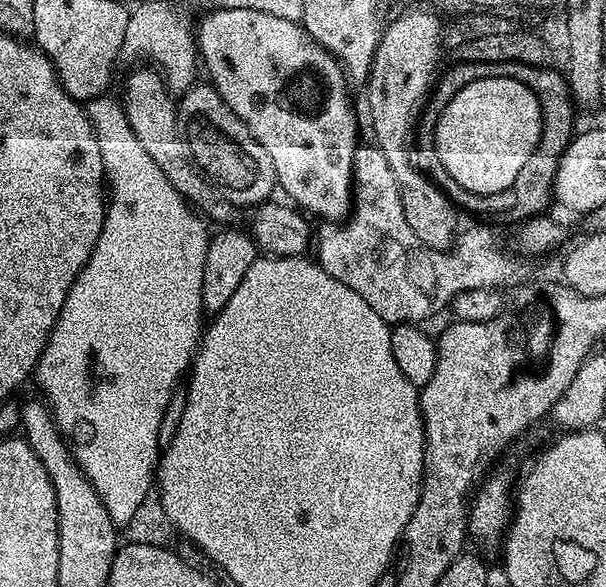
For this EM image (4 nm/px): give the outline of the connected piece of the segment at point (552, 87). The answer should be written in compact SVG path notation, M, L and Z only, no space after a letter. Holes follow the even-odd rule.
M454 62L451 65L446 73L443 71L437 77L430 98L426 101L426 108L422 111L420 119L418 119L416 156L420 161L421 171L425 172L430 181L459 209L465 210L467 208L468 211L479 212L482 216L494 216L496 214L498 216L510 207L512 198L507 192L492 194L491 196L472 194L468 190L464 190L464 186L452 182L448 170L444 170L444 166L434 149L435 122L440 118L444 106L448 106L450 99L456 94L460 94L460 90L464 86L468 86L468 82L476 82L480 78L488 78L489 76L516 78L516 82L524 82L524 86L528 86L528 90L532 90L532 94L536 94L542 111L542 133L536 150L532 150L532 164L538 164L542 168L544 168L544 164L546 164L546 168L558 168L560 158L564 158L564 150L568 150L570 141L576 132L576 105L574 97L570 95L570 83L566 81L565 75L559 69L558 72L554 69L554 66L537 68L536 66L513 64L512 62L476 62L475 64ZM420 159L422 159L422 164Z

